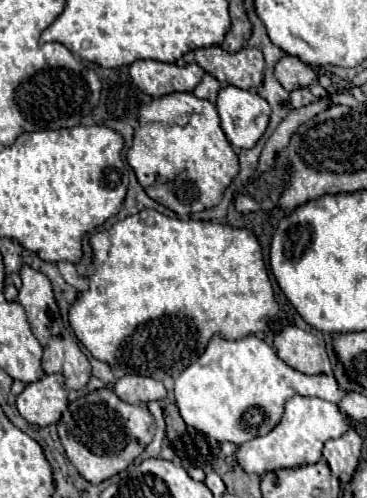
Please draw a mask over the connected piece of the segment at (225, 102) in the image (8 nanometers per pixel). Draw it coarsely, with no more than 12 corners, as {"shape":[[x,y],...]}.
{"shape":[[222,87],[216,109],[234,147],[252,149],[270,105],[256,93]]}

